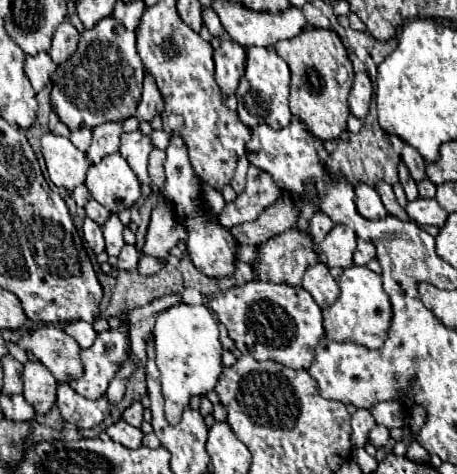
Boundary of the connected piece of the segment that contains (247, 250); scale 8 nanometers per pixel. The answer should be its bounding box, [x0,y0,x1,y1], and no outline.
[237,245,258,263]

